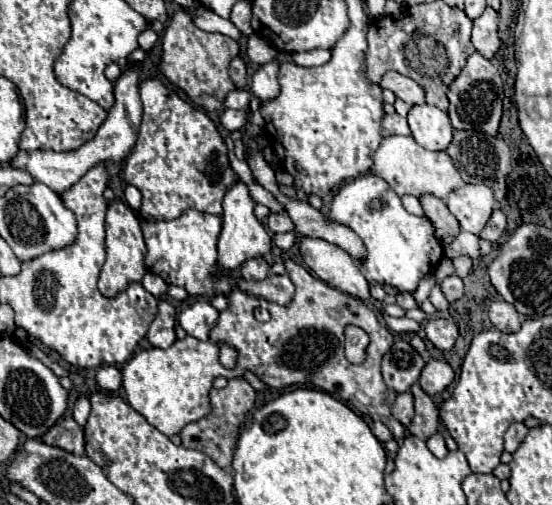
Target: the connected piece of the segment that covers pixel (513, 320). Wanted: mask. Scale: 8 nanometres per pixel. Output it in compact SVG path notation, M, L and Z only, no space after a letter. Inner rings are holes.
M495 300L489 306L489 320L491 324L501 330L501 332L517 332L521 328L521 316L517 314L517 310L513 306L509 306L509 302L505 300Z

